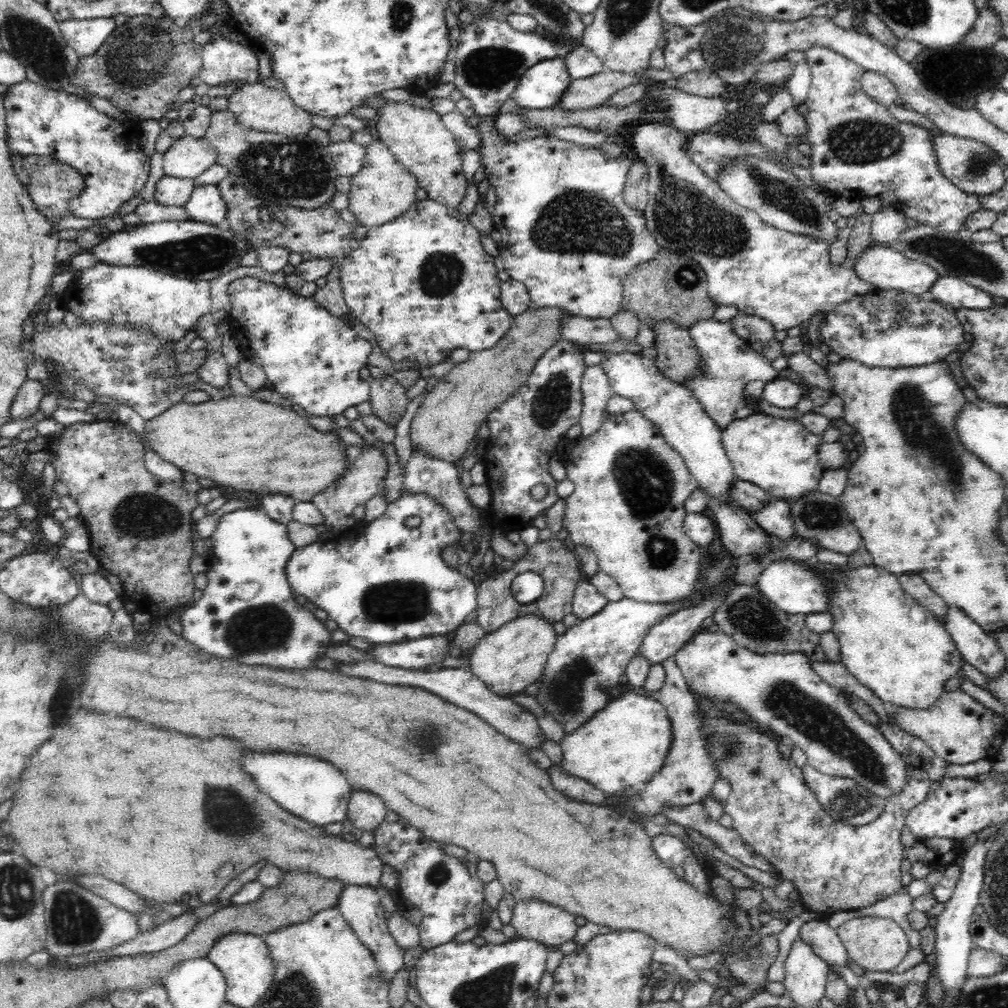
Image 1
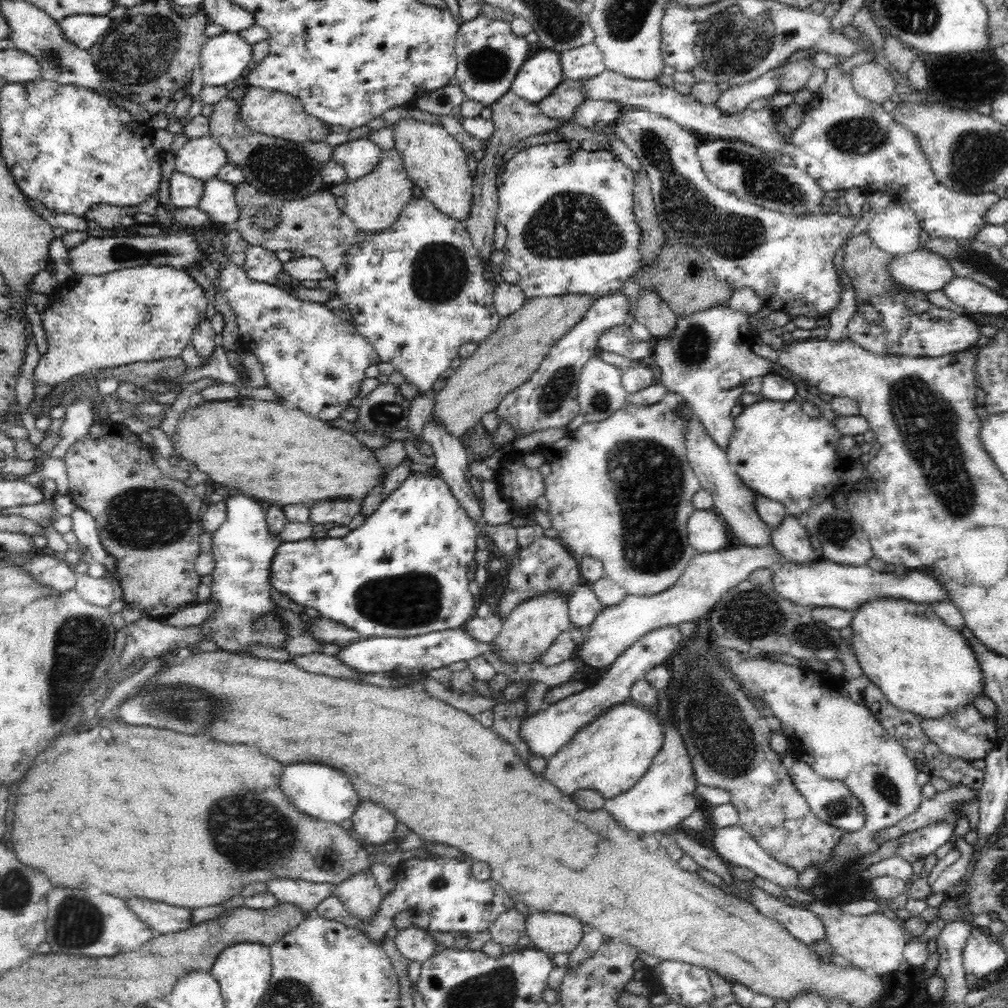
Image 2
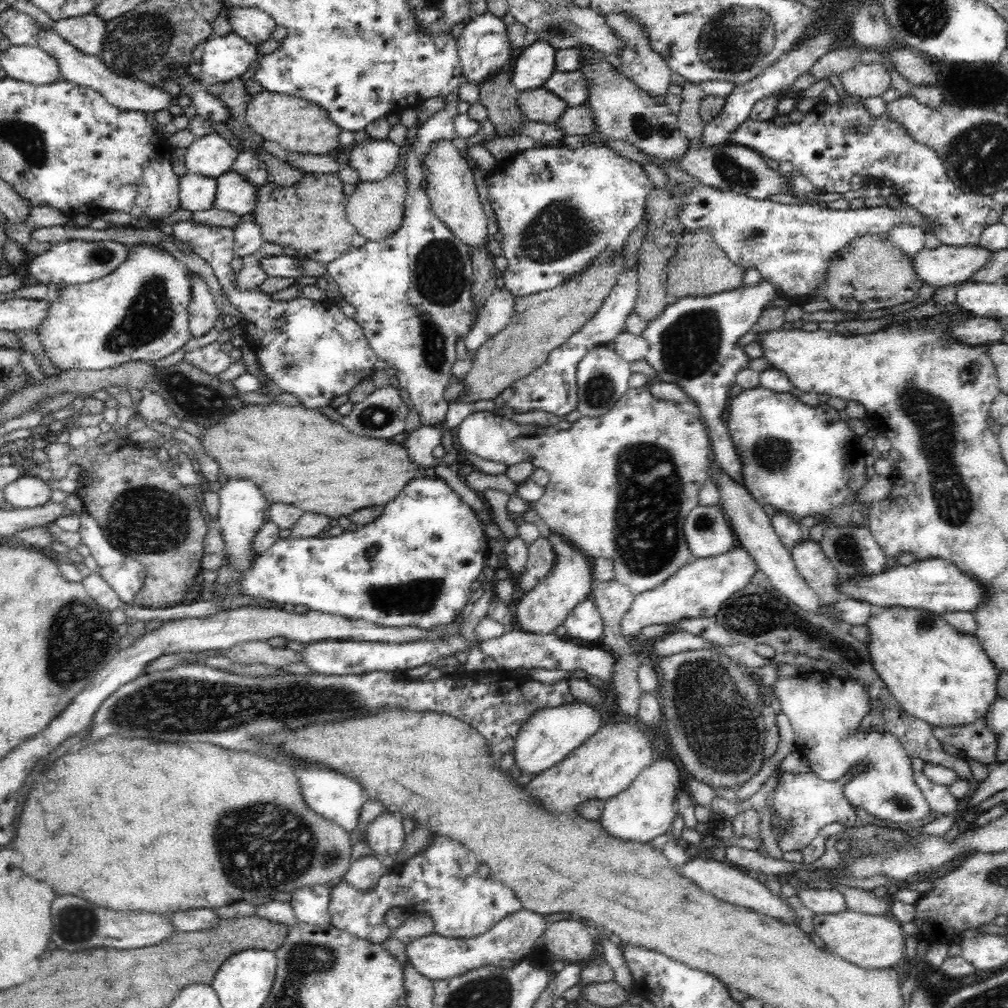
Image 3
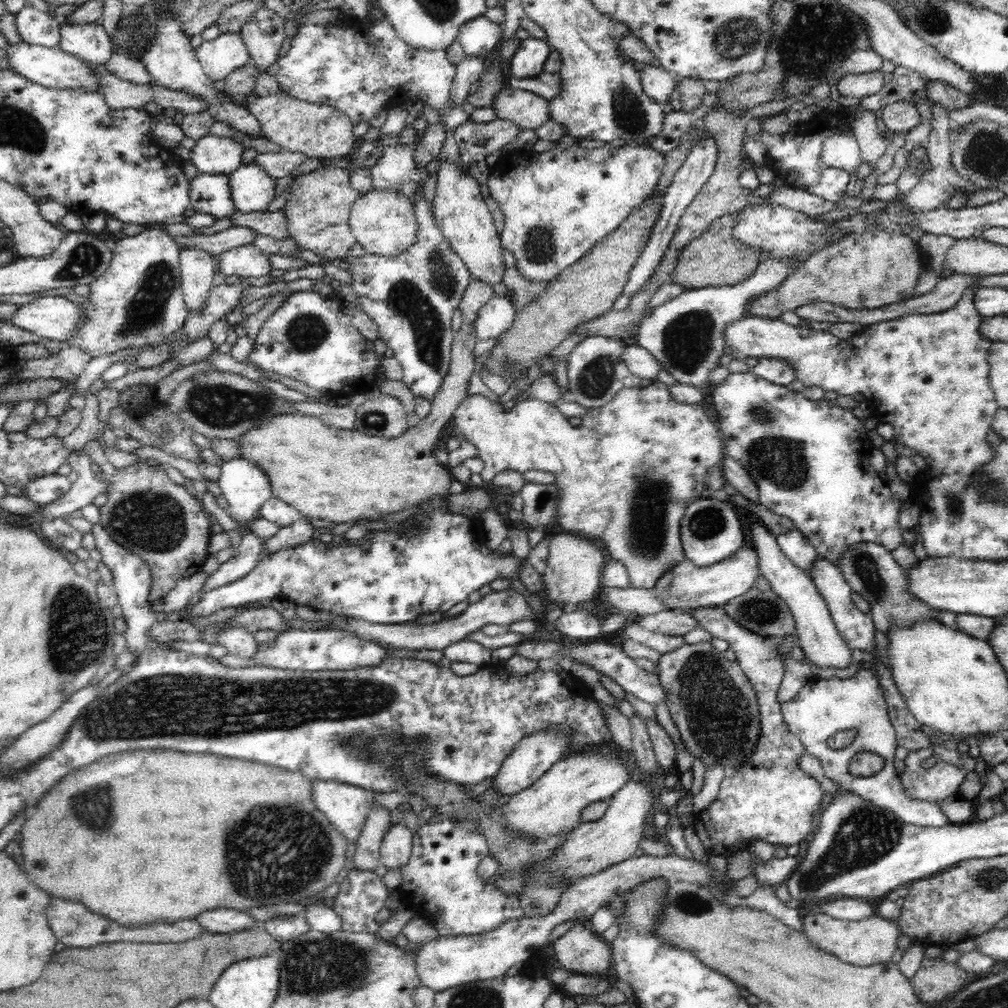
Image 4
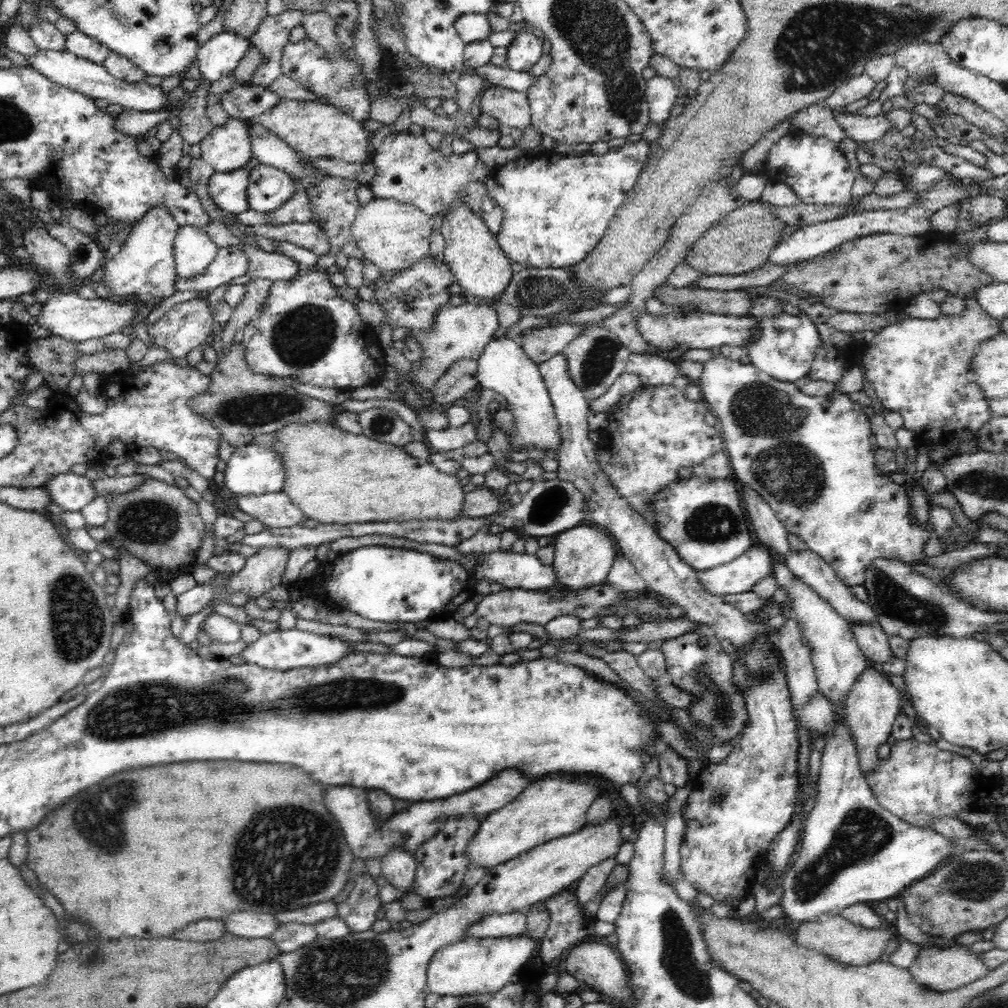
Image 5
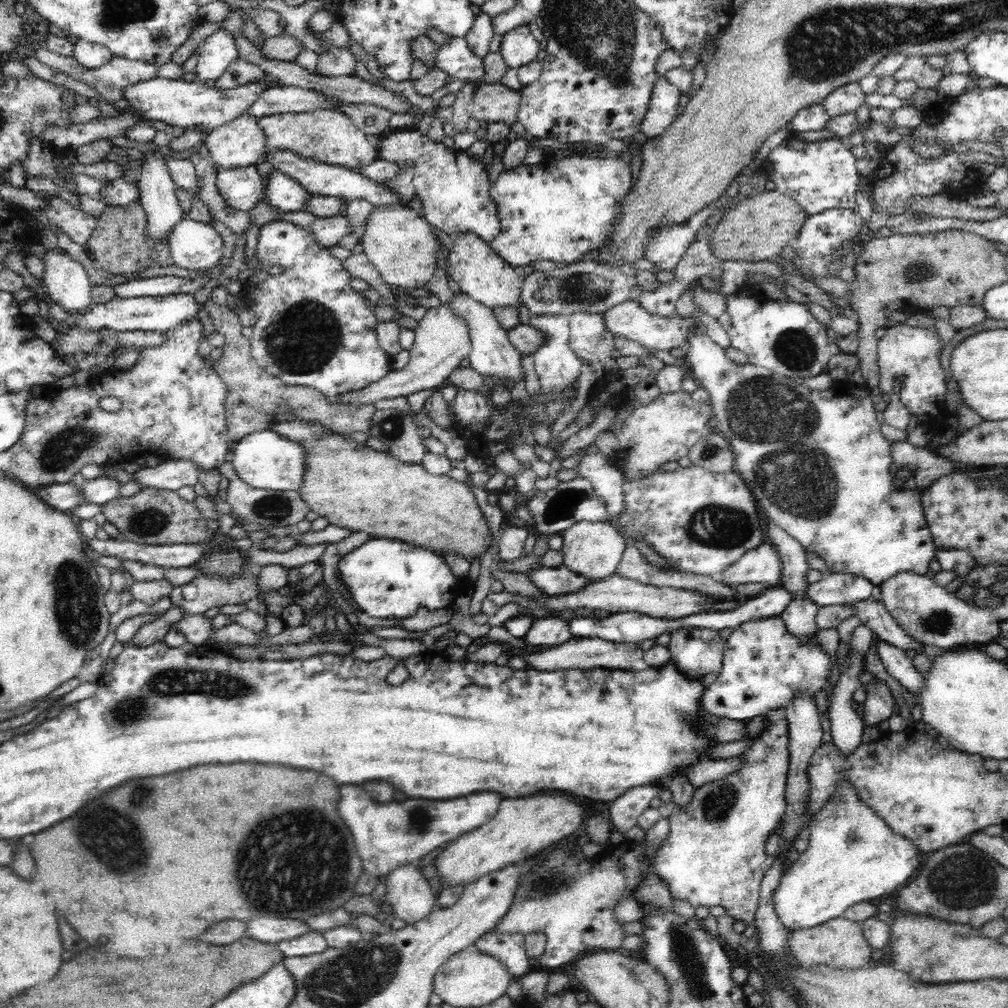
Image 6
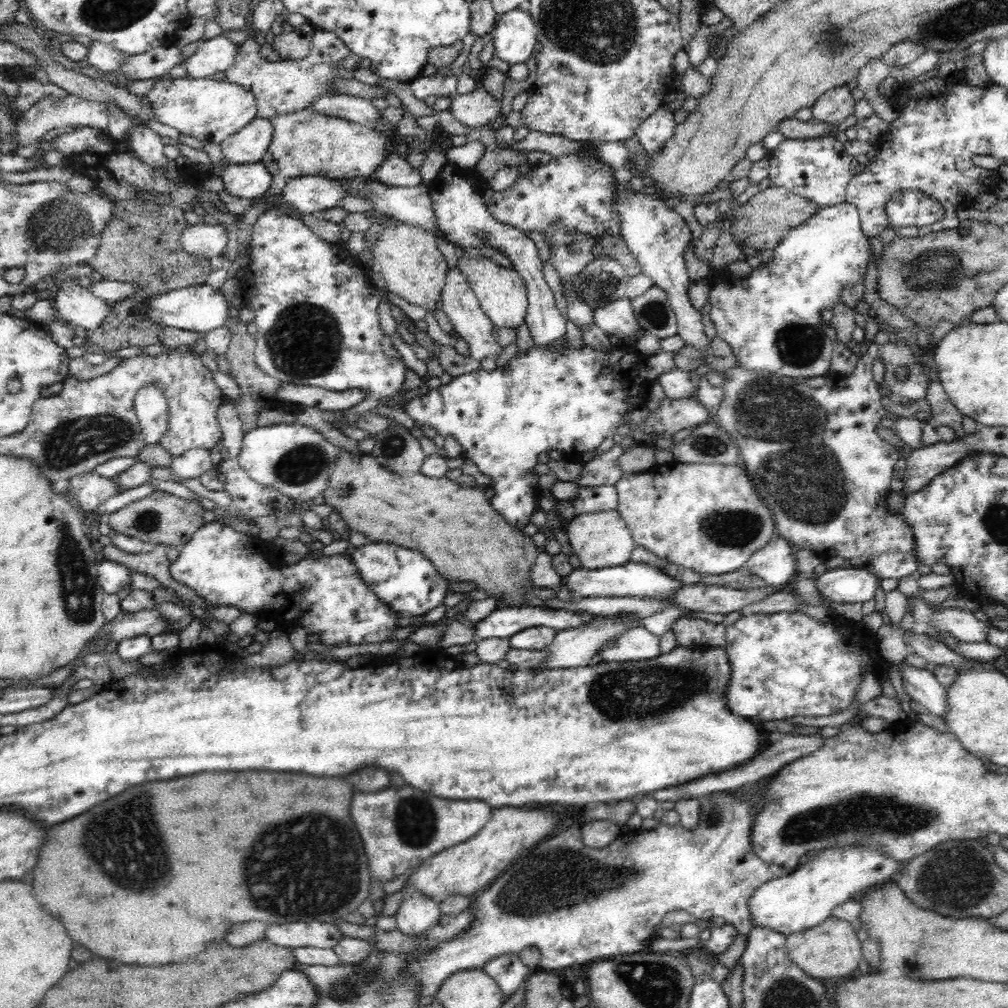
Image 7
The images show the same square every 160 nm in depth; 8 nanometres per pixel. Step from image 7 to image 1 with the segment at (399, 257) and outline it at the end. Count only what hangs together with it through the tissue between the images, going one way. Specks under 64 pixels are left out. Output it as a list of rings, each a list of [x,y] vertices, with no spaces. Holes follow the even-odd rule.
[[[379,139],[366,147],[366,156],[362,160],[362,168],[351,176],[350,192],[348,192],[349,210],[354,213],[355,222],[371,229],[390,222],[398,215],[404,214],[416,201],[419,189],[418,179],[406,167],[402,166],[391,150]]]

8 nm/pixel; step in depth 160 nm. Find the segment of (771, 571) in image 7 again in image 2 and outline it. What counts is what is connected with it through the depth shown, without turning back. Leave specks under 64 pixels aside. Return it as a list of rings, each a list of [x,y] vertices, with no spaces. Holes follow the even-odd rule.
[[[738,546],[730,550],[696,554],[676,584],[670,590],[654,596],[627,595],[620,604],[602,608],[600,614],[590,624],[584,644],[578,648],[578,660],[584,666],[608,668],[614,665],[635,642],[651,630],[696,621],[710,614],[726,592],[748,580],[748,576],[759,569],[771,569],[774,564],[782,564],[782,555],[771,546]]]

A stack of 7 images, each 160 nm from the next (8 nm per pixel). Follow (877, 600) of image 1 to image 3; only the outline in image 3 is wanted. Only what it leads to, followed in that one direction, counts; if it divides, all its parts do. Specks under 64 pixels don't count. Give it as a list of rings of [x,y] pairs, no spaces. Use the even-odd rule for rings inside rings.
[[[882,608],[880,614],[874,614],[874,616],[869,616],[866,625],[869,628],[869,633],[872,634],[870,638],[870,648],[871,655],[871,665],[874,666],[875,673],[878,674],[880,679],[886,688],[890,690],[890,693],[894,695],[898,704],[902,705],[902,709],[908,714],[911,714],[916,719],[922,719],[929,722],[934,726],[962,726],[962,724],[967,724],[974,722],[976,718],[985,718],[986,710],[990,708],[992,700],[996,698],[996,692],[998,692],[998,675],[999,671],[994,667],[991,659],[988,657],[988,653],[982,648],[978,637],[971,634],[962,633],[956,630],[953,626],[950,626],[943,618],[941,614],[930,612],[929,610],[922,609],[912,609],[912,608]]]

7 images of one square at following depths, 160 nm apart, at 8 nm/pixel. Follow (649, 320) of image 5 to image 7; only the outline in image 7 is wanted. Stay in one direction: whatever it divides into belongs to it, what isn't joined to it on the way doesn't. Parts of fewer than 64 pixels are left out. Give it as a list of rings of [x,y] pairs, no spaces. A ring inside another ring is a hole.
[[[628,297],[599,306],[594,309],[593,317],[597,327],[600,327],[607,335],[619,336],[622,342],[627,336],[639,338],[646,332],[642,326],[638,325]]]

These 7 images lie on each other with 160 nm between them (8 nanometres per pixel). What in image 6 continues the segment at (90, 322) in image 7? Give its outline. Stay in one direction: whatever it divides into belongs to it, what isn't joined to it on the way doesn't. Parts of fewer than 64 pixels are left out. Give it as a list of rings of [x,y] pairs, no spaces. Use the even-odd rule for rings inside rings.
[[[48,250],[46,256],[46,276],[44,286],[48,292],[49,303],[60,304],[68,314],[78,314],[90,306],[92,283],[81,263],[66,254]]]

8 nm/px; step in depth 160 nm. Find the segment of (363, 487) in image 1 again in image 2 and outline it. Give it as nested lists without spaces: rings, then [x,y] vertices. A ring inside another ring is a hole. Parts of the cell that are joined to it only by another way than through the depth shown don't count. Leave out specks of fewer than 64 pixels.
[[[354,498],[346,502],[320,502],[309,508],[309,524],[347,526],[352,518],[360,512],[364,498]]]

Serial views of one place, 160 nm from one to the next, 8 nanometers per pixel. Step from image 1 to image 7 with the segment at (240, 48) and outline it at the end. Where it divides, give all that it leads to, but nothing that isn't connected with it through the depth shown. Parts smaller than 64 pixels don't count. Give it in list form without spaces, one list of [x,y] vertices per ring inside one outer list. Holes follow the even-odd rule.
[[[222,34],[204,41],[195,54],[184,60],[188,77],[204,79],[221,76],[234,64],[237,47]]]

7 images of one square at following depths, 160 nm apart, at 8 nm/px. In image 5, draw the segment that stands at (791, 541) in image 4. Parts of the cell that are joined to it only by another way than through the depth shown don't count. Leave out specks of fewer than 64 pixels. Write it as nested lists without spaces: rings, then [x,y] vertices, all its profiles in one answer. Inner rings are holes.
[[[809,549],[800,552],[798,550],[791,550],[789,556],[784,561],[792,574],[802,578],[805,584],[808,584],[814,591],[818,592],[818,595],[825,602],[828,602],[838,614],[842,615],[842,618],[856,623],[879,622],[874,608],[868,602],[862,602],[862,600],[853,596],[851,588],[836,575],[836,572],[818,554]]]

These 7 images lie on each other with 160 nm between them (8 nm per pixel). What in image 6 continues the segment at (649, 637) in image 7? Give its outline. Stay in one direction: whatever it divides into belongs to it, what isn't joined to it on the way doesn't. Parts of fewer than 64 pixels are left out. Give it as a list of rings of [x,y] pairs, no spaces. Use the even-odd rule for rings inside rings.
[[[572,637],[564,644],[541,648],[526,649],[523,660],[526,666],[536,670],[568,670],[568,669],[592,669],[592,668],[608,668],[608,669],[634,669],[644,670],[647,668],[644,661],[644,650],[640,648],[639,643],[630,642],[610,642],[602,638],[586,638]]]

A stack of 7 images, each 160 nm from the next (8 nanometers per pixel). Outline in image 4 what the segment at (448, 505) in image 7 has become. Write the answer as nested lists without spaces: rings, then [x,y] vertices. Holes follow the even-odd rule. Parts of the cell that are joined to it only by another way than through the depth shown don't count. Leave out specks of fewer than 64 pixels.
[[[471,278],[459,304],[463,324],[460,330],[454,333],[449,373],[445,376],[441,389],[438,389],[437,396],[433,398],[429,413],[416,426],[410,427],[398,438],[380,438],[356,430],[332,428],[315,416],[290,412],[290,414],[272,415],[258,426],[246,430],[246,434],[240,434],[242,435],[240,458],[258,464],[268,474],[274,497],[290,504],[303,516],[336,524],[394,514],[418,506],[419,503],[426,502],[426,499],[439,498],[444,494],[450,495],[453,474],[448,467],[438,463],[436,456],[432,456],[432,446],[438,442],[444,424],[453,417],[454,411],[468,396],[468,382],[472,378],[474,362],[476,362],[474,346],[477,340],[474,336],[474,324],[477,321],[478,311],[495,294],[493,286]]]

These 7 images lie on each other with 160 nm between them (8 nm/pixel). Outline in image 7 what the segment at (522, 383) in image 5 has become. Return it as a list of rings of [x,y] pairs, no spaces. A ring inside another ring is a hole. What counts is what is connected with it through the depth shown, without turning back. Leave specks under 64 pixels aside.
[[[458,267],[448,269],[439,306],[446,313],[457,335],[464,338],[468,343],[470,357],[482,360],[482,358],[486,358],[490,354],[494,354],[494,356],[500,354],[500,345],[497,343],[496,338],[493,337],[496,327],[494,327],[492,320],[484,314],[477,296],[471,289],[470,281],[466,280],[466,276],[464,276],[464,273],[460,273]]]

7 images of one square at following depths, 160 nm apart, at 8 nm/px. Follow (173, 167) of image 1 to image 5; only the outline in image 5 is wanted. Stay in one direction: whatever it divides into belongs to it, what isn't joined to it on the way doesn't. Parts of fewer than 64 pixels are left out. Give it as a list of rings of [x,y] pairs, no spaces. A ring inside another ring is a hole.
[[[229,117],[223,126],[215,126],[200,142],[202,159],[218,172],[246,167],[253,157],[249,124],[245,119]]]

